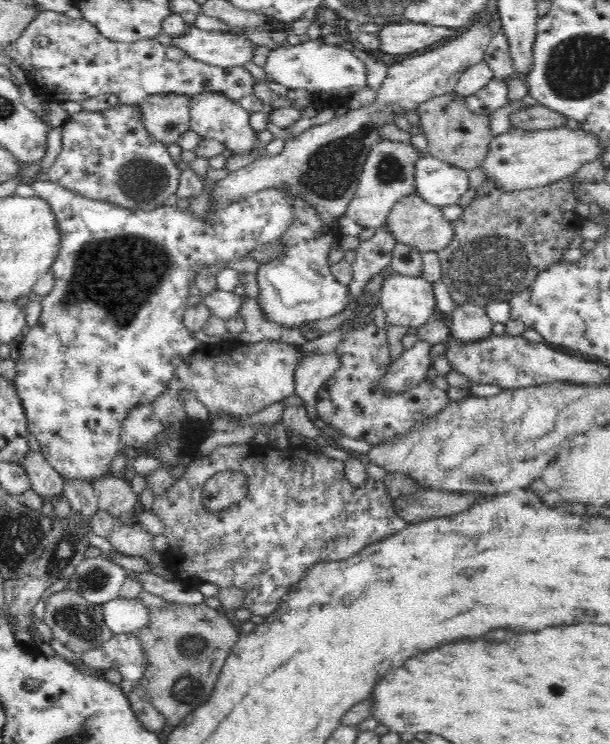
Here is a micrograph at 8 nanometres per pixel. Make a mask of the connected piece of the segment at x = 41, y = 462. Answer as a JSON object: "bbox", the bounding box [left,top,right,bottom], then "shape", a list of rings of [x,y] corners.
{"bbox":[19,450,63,500],"shape":[[[28,450],[19,461],[31,480],[31,488],[42,499],[50,500],[63,490],[63,476],[49,465],[44,456],[36,450]]]}

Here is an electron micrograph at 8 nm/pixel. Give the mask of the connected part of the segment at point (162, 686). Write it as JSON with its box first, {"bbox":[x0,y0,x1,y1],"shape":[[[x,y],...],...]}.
{"bbox":[133,588,244,727],"shape":[[[238,588],[219,589],[218,599],[226,610],[225,614],[205,602],[182,604],[165,601],[162,606],[146,606],[147,621],[133,632],[144,658],[141,677],[135,684],[144,691],[152,708],[167,718],[170,727],[211,697],[230,647],[240,635],[233,611],[241,608],[242,598],[244,592]]]}

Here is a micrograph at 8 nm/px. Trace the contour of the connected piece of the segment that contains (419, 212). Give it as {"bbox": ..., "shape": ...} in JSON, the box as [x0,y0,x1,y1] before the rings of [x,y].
{"bbox":[384,192,453,253],"shape":[[[416,192],[394,203],[384,227],[394,242],[409,246],[420,253],[442,250],[450,242],[453,231],[451,222],[444,217],[441,207],[424,202]]]}

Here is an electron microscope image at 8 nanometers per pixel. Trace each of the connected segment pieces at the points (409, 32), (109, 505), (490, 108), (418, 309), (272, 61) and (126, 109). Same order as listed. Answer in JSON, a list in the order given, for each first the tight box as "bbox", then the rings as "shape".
[{"bbox":[378,21,457,54],"shape":[[[414,21],[387,22],[378,30],[378,43],[386,54],[411,54],[452,38],[457,30]]]},{"bbox":[93,477,138,519],"shape":[[[100,477],[94,482],[93,489],[98,497],[99,509],[110,512],[117,519],[134,510],[138,503],[138,494],[126,479]]]},{"bbox":[463,78,508,116],"shape":[[[492,78],[482,90],[467,96],[463,103],[470,114],[490,116],[508,102],[506,95],[507,85]]]},{"bbox":[378,270,436,328],"shape":[[[392,270],[381,280],[378,294],[390,324],[418,328],[436,312],[431,282],[423,276],[413,277]]]},{"bbox":[264,38,369,110],"shape":[[[321,38],[274,48],[269,52],[264,69],[269,82],[278,82],[290,90],[306,90],[312,96],[311,104],[320,110],[348,105],[353,94],[369,87],[366,61],[354,56],[350,50],[324,43]]]},{"bbox":[43,105,180,212],"shape":[[[116,105],[102,111],[80,111],[68,116],[62,124],[61,150],[43,176],[85,197],[110,202],[134,212],[150,212],[160,208],[177,191],[180,175],[178,163],[165,146],[158,144],[143,128],[138,106]]]}]

